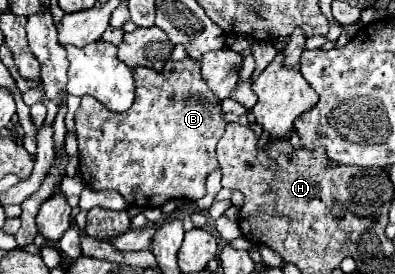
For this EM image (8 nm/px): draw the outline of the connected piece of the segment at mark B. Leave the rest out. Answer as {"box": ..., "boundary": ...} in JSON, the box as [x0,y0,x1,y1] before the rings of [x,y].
{"box":[74,58,226,208],"boundary":[[[190,58],[182,60],[182,62],[174,62],[168,60],[166,66],[156,72],[152,68],[132,68],[132,76],[136,82],[136,100],[132,104],[132,108],[128,112],[108,112],[108,108],[104,108],[104,104],[100,104],[94,96],[84,96],[80,102],[80,108],[74,116],[76,122],[76,134],[78,134],[78,148],[80,148],[80,178],[84,178],[84,184],[92,190],[116,190],[124,196],[124,200],[128,204],[140,206],[140,208],[152,208],[152,206],[162,206],[164,202],[172,200],[172,198],[186,198],[186,200],[200,200],[206,194],[206,176],[210,170],[218,168],[218,160],[216,160],[216,144],[220,140],[220,136],[224,134],[226,122],[222,120],[222,112],[220,112],[220,100],[214,96],[214,92],[206,86],[206,82],[200,76],[200,62],[194,62]]]}

